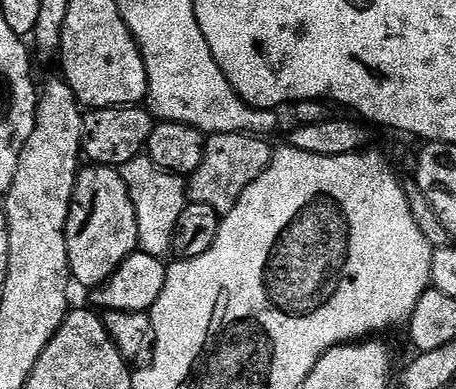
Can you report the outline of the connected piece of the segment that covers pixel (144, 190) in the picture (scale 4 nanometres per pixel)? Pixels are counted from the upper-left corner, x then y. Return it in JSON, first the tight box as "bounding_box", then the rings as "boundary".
{"bounding_box":[119,155,187,258],"boundary":[[[142,155],[131,159],[127,163],[119,166],[119,172],[123,183],[127,183],[127,191],[131,195],[131,203],[135,203],[135,219],[139,227],[137,236],[138,250],[152,257],[164,258],[172,250],[175,227],[183,215],[187,204],[187,181],[184,176],[168,173],[166,169],[161,169],[147,155]]]}

